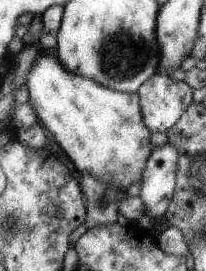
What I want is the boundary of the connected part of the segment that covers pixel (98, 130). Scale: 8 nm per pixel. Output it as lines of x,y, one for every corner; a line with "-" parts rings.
39,50
25,84
29,90
29,104
79,172
89,173
122,189
142,178
152,146
138,92
116,92
90,78
72,74
52,50

